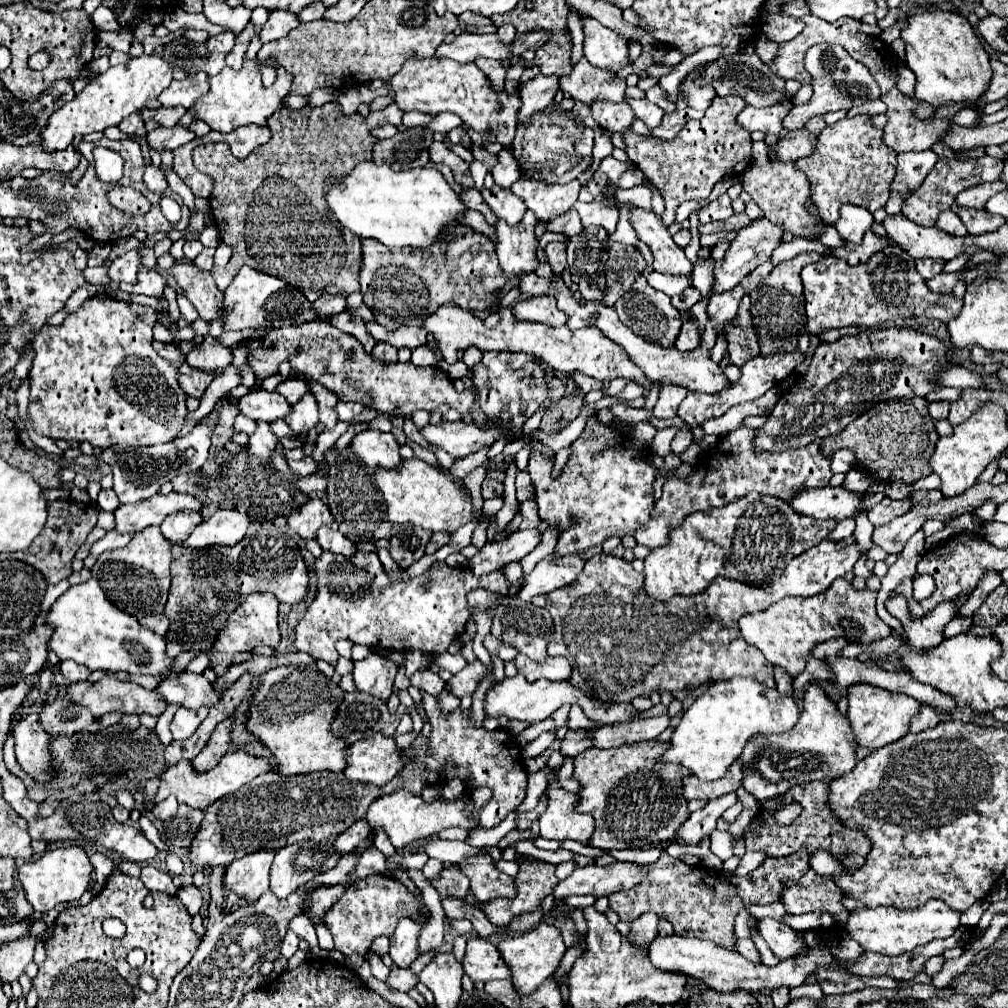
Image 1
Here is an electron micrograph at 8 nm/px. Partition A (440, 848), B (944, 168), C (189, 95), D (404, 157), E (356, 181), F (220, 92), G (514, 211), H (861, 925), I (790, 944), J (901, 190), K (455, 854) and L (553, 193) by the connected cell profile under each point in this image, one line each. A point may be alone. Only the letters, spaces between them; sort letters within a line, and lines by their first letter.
A K
B
C
D
E
F
G
H
I
J
L

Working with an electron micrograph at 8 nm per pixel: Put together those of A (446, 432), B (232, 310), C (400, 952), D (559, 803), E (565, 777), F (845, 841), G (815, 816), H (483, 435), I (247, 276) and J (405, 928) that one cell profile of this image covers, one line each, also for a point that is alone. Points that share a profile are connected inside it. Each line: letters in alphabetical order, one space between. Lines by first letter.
A H
B I
C J
D
E
F G

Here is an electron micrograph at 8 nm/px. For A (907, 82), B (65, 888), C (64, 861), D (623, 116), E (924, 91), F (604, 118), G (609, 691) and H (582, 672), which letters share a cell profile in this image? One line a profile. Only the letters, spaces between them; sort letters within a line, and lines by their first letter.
A
B C
D F
E
G H

